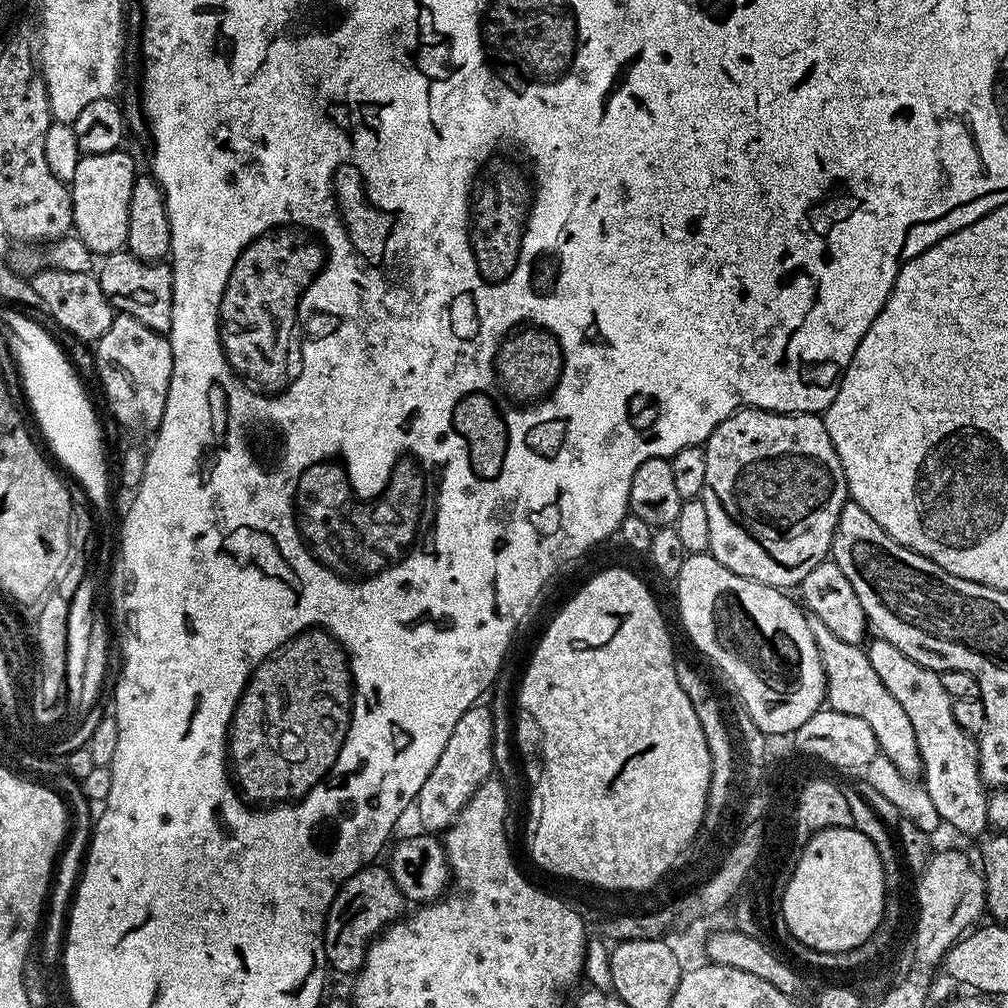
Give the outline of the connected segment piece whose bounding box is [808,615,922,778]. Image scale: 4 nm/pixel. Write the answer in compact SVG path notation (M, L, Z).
M814 615L808 616L808 625L814 634L814 642L820 651L822 666L826 674L827 707L868 722L871 730L874 730L879 751L890 762L894 762L894 766L898 766L898 770L904 776L919 777L922 772L922 758L918 750L918 738L914 738L914 726L911 724L906 710L902 710L902 706L898 706L894 694L890 694L890 690L886 690L886 686L882 686L882 678L878 678L878 674L874 674L874 666L870 666L867 651L859 644L842 642L842 638L838 638L838 634L826 630L826 625Z

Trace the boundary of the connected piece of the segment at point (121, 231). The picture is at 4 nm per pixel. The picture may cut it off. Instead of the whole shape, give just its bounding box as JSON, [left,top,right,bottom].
[70,153,138,257]

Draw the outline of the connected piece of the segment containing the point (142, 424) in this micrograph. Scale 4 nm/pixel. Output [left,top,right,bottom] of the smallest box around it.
[95,314,174,433]

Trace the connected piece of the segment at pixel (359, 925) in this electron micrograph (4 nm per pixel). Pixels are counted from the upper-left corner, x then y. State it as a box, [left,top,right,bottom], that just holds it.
[324,867,406,974]

